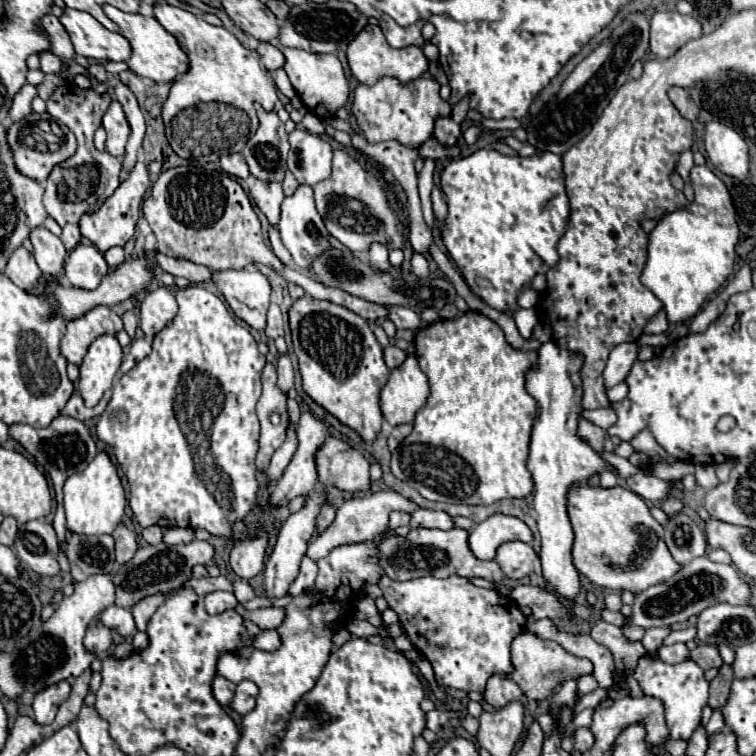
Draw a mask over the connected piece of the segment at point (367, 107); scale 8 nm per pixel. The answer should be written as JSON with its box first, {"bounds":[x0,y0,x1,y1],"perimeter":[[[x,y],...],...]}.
{"bounds":[352,76,452,148],"perimeter":[[[422,76],[410,84],[400,84],[394,78],[380,78],[374,86],[360,84],[354,90],[352,114],[366,142],[376,144],[396,140],[406,148],[420,148],[434,132],[434,122],[440,116],[450,116],[452,106],[440,98],[440,84],[432,76]]]}

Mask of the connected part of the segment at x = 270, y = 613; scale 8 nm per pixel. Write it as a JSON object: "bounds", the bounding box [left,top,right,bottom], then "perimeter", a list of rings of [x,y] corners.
{"bounds":[234,604,284,630],"perimeter":[[[236,604],[234,608],[244,620],[254,622],[262,630],[266,628],[276,628],[284,620],[284,610],[282,608],[260,608],[260,610],[246,610],[242,604]]]}

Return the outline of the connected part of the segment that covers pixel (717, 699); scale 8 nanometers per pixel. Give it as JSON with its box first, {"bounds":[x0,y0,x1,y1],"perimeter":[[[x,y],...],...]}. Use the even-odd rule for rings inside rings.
{"bounds":[708,664,734,710],"perimeter":[[[722,664],[722,666],[718,668],[718,676],[716,676],[714,680],[710,680],[710,700],[708,700],[708,706],[710,706],[712,710],[722,710],[722,708],[726,706],[732,680],[734,680],[732,666]]]}

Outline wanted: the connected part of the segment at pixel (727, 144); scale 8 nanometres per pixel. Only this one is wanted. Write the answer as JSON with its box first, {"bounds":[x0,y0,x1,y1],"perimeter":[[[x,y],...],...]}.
{"bounds":[704,120,748,180],"perimeter":[[[714,120],[706,124],[704,146],[716,170],[736,180],[744,180],[748,176],[748,146],[736,130]]]}

